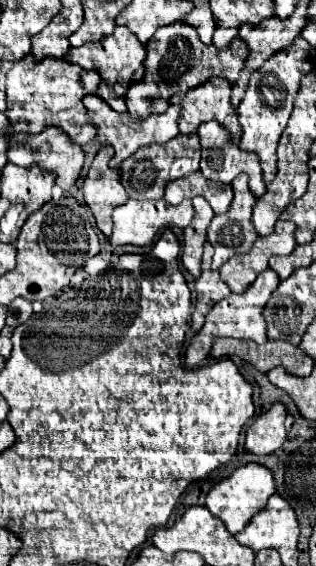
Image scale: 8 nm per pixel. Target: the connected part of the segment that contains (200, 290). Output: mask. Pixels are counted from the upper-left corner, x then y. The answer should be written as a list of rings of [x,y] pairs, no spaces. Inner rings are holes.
[[[206,267],[200,275],[200,279],[196,281],[196,309],[192,313],[192,329],[200,331],[210,307],[228,295],[230,295],[230,289],[228,289],[228,285],[224,285],[218,271]]]

